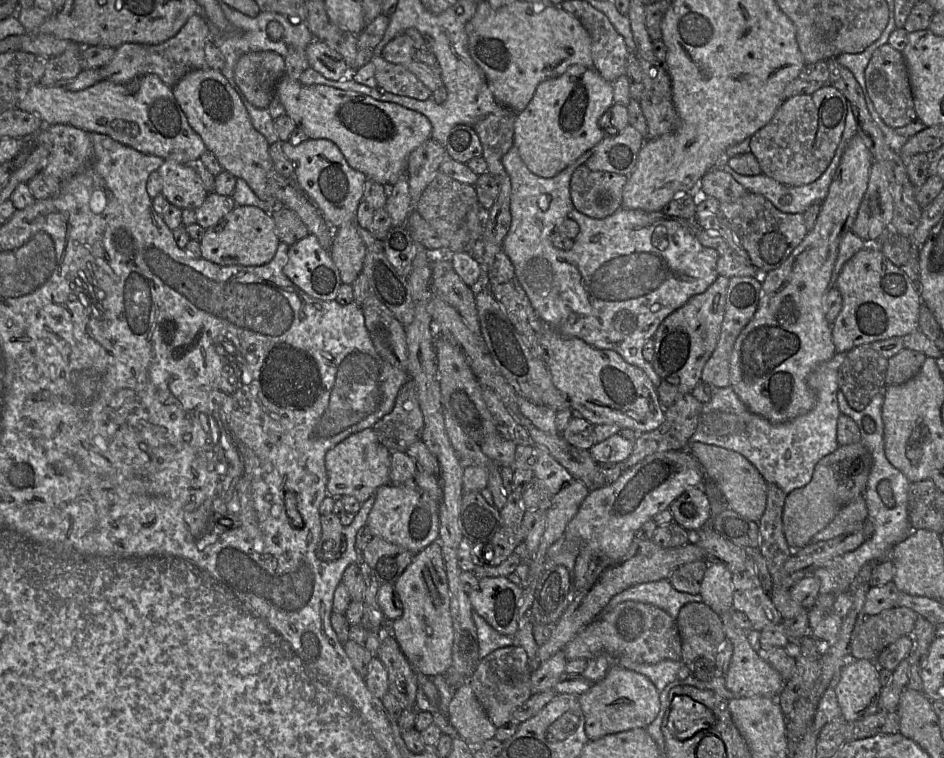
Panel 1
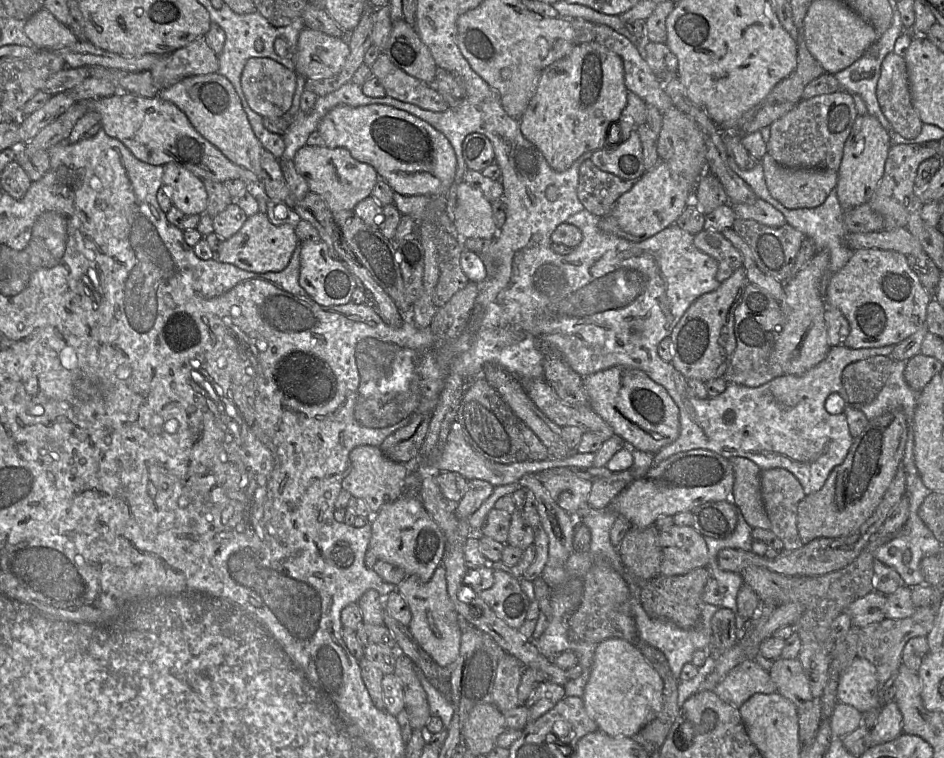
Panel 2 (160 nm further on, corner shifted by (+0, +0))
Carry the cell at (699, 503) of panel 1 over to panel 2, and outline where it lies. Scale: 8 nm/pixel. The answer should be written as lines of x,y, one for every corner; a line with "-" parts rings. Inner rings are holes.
712,501
691,510
692,527
702,536
715,539
729,537
738,521
738,508
730,501

